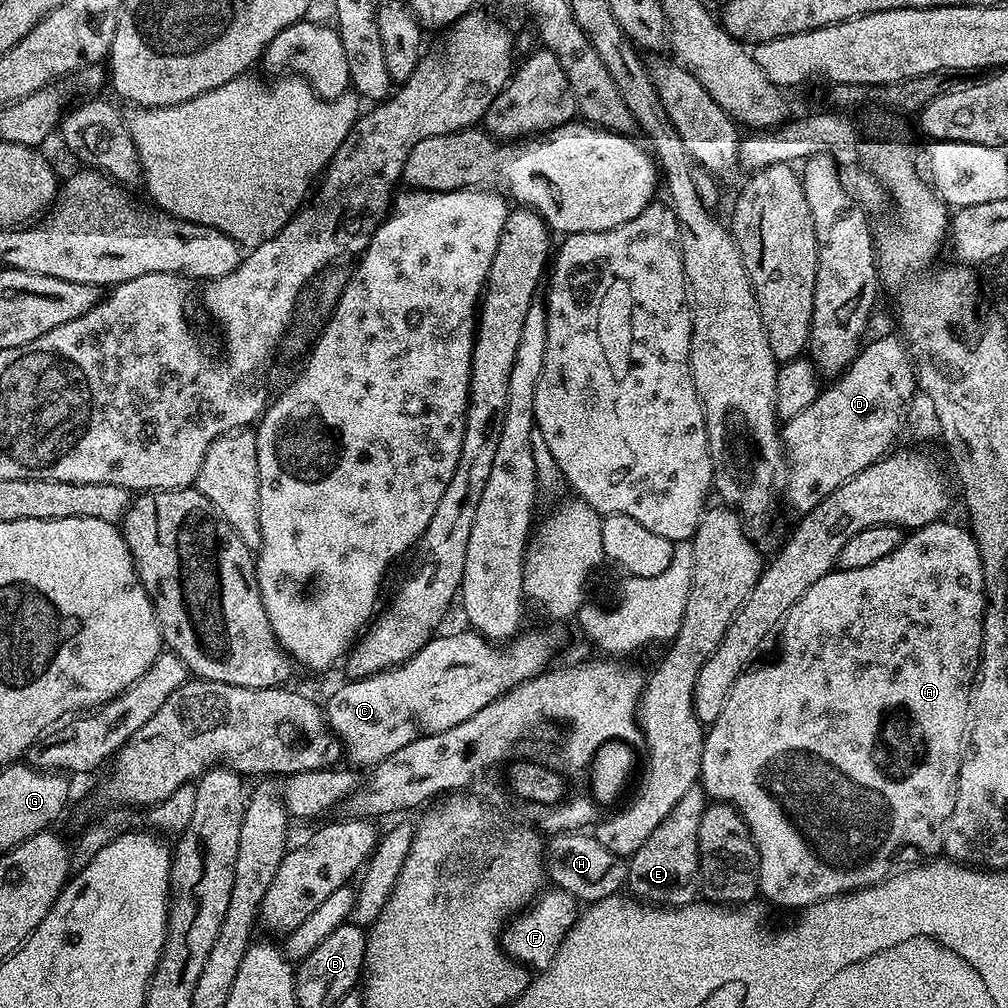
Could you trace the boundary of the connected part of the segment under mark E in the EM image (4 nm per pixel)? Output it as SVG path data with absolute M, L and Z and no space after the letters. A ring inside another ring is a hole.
M682 794L682 799L674 806L674 810L662 818L658 830L654 830L654 834L650 834L650 838L646 838L646 842L642 842L639 850L627 861L626 888L637 901L652 906L681 908L683 904L691 904L697 899L701 891L699 826L709 804L709 797L688 800L687 794Z

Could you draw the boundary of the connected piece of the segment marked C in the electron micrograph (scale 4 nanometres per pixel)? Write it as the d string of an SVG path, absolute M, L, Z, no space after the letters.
M475 630L467 631L456 632L453 636L437 635L404 664L398 665L397 668L387 668L385 672L375 672L373 676L349 679L349 684L342 685L329 698L328 708L326 704L328 726L340 739L343 755L347 759L349 756L356 764L375 766L415 739L450 730L452 726L473 717L478 710L482 710L488 703L494 702L512 689L508 684L466 684L466 668L500 668L486 656L486 652L500 654L500 646L485 639Z

